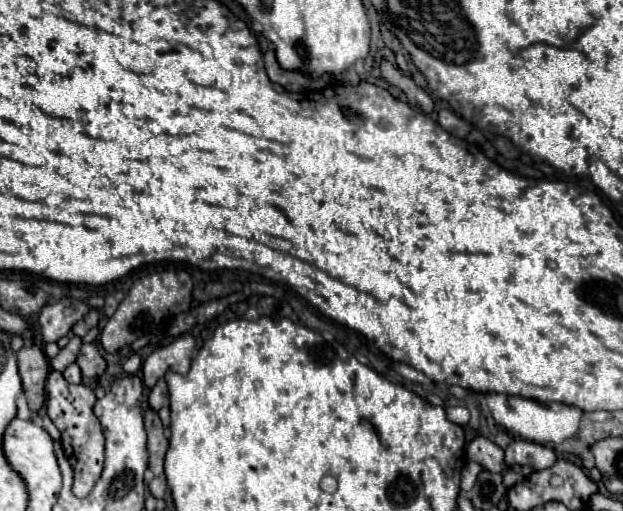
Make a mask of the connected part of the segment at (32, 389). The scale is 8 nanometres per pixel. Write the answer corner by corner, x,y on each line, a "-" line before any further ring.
28,343
18,353
18,371
22,377
24,395
28,401
28,407
32,411
40,411
44,405
44,383
48,375
48,357
42,351
42,347

